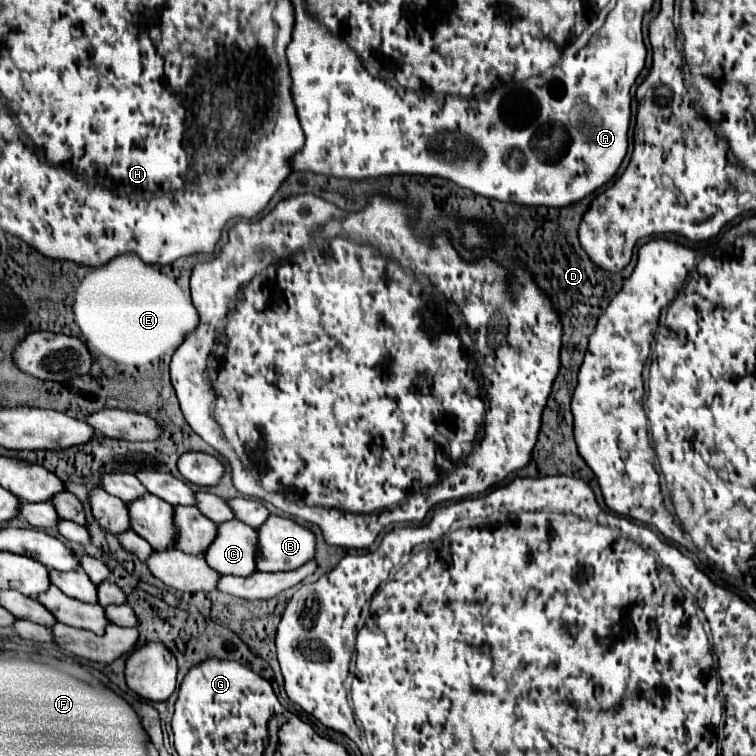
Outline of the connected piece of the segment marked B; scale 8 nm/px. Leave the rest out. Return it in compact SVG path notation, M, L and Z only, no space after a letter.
M270 515L268 521L258 529L258 571L292 571L312 561L316 555L316 537L310 529L298 525L292 519Z

